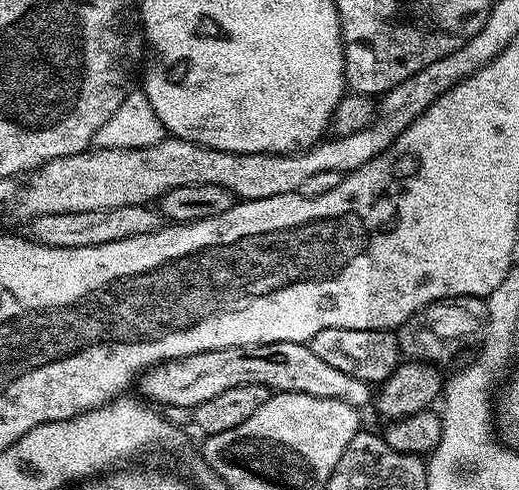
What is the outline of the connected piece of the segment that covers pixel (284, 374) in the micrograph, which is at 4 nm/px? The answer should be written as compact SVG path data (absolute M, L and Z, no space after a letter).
M303 342L219 348L179 358L175 362L161 362L137 379L135 390L145 400L151 398L155 402L167 402L171 406L192 408L203 404L203 400L211 400L214 396L227 392L227 388L239 388L239 384L263 384L269 391L283 394L299 392L307 396L338 398L343 400L343 404L358 408L364 408L368 402L370 405L375 398L375 390L370 383L355 376L347 376L347 372L339 372L339 368L326 364Z

